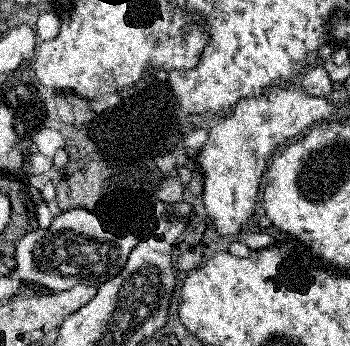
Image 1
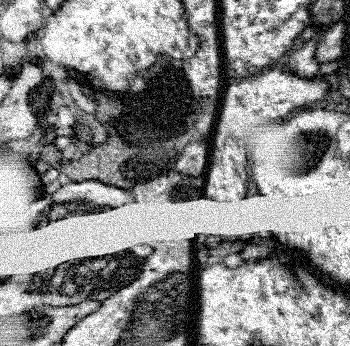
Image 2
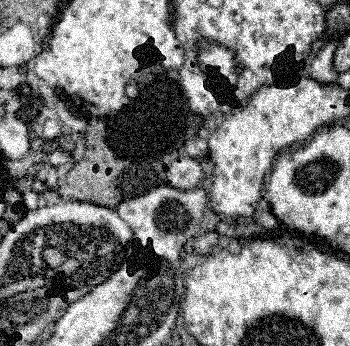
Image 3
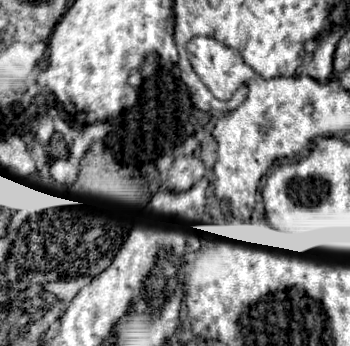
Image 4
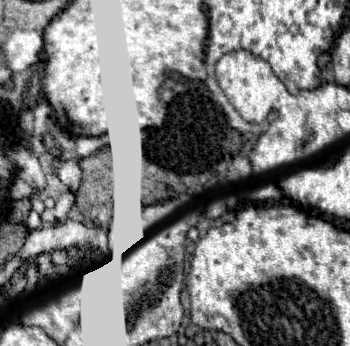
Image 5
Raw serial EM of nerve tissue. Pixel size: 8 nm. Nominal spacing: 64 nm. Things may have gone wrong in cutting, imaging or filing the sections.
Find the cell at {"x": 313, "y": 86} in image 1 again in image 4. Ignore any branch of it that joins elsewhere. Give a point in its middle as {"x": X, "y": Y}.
{"x": 322, "y": 68}

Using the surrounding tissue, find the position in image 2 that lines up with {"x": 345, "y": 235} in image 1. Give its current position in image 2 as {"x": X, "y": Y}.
{"x": 341, "y": 248}

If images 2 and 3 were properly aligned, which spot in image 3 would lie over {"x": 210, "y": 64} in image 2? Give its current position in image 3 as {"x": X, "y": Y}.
{"x": 201, "y": 74}

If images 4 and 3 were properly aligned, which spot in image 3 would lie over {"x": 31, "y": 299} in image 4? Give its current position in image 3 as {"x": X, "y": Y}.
{"x": 28, "y": 301}

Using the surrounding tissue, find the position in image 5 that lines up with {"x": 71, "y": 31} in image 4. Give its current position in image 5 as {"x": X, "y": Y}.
{"x": 64, "y": 33}

